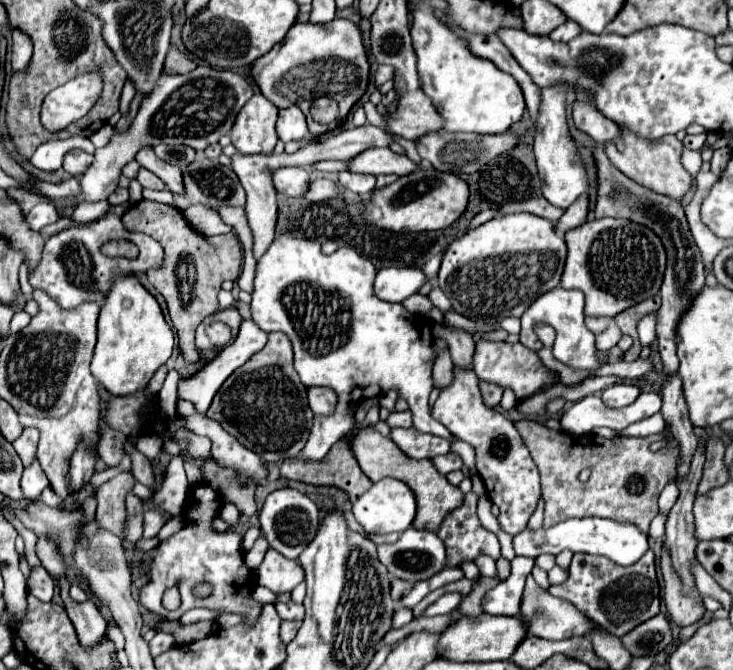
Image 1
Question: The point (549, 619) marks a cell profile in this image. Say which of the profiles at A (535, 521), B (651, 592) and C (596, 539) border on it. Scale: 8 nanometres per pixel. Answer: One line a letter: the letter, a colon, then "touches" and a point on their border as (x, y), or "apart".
A: apart
B: touches (575, 606)
C: apart

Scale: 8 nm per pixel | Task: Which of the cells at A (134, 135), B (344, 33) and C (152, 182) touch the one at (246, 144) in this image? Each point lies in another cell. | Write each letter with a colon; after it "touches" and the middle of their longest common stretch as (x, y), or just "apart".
A: touches (239, 110)
B: touches (267, 99)
C: apart

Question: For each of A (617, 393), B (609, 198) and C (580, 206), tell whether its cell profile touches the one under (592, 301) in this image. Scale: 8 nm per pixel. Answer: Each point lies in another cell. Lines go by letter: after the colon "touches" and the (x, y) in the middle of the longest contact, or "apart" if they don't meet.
A: apart
B: touches (652, 232)
C: touches (575, 226)

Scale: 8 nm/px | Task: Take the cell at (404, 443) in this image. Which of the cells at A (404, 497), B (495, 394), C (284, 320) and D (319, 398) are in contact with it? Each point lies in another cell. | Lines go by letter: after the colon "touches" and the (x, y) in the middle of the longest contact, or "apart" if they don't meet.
A: apart
B: apart
C: touches (433, 434)
D: apart

